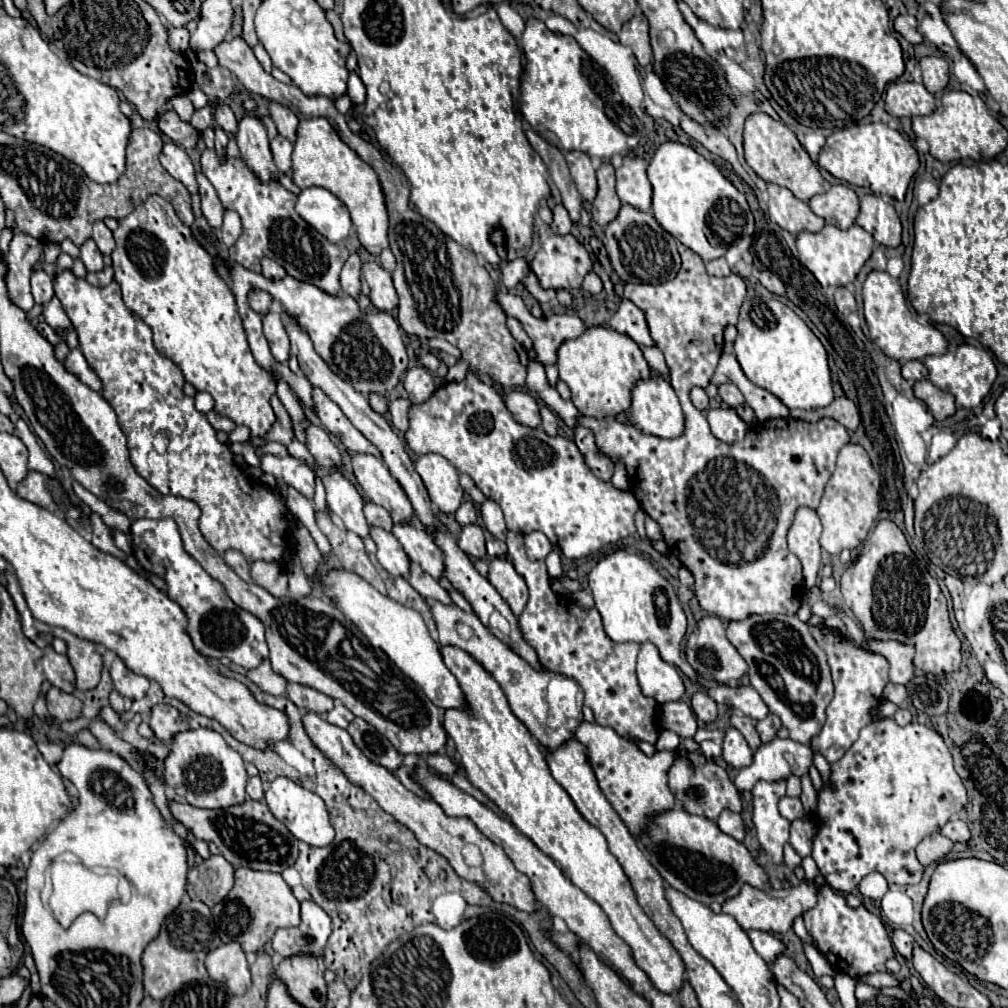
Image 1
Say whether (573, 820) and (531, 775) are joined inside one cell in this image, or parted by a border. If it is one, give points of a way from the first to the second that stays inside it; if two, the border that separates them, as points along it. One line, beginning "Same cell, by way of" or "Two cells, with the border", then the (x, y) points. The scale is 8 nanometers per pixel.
Same cell, by way of (546, 806)

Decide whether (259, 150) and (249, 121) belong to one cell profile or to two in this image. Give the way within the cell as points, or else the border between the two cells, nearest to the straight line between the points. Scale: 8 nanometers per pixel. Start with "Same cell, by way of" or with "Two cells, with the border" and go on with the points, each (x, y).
Same cell, by way of (263, 144)

